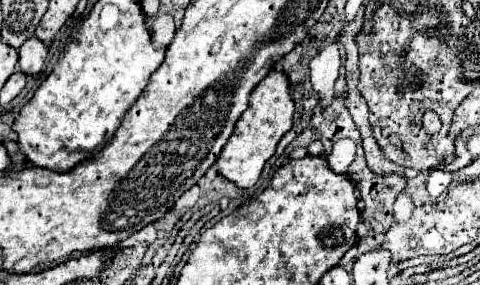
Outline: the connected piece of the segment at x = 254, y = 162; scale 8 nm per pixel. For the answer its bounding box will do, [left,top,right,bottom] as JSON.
[216,69,294,187]

